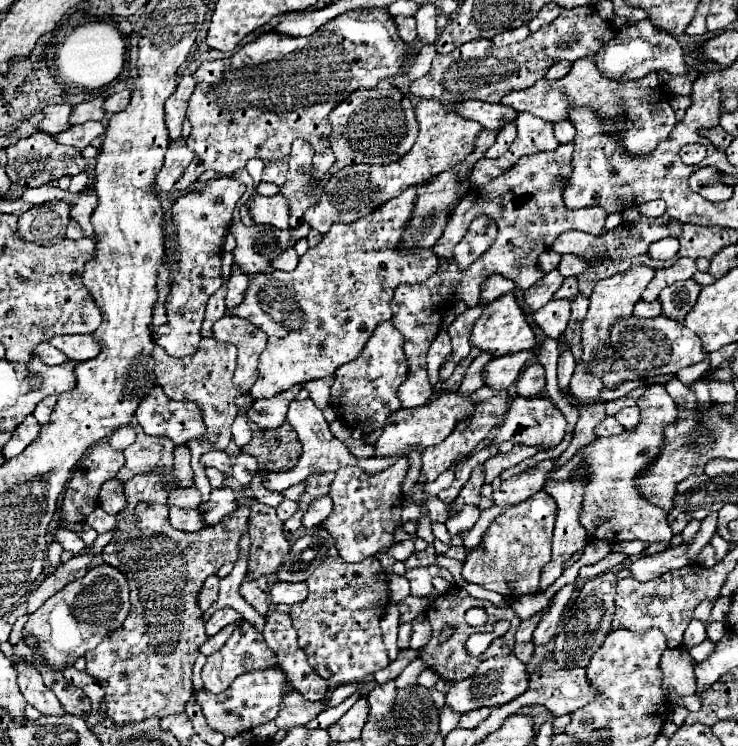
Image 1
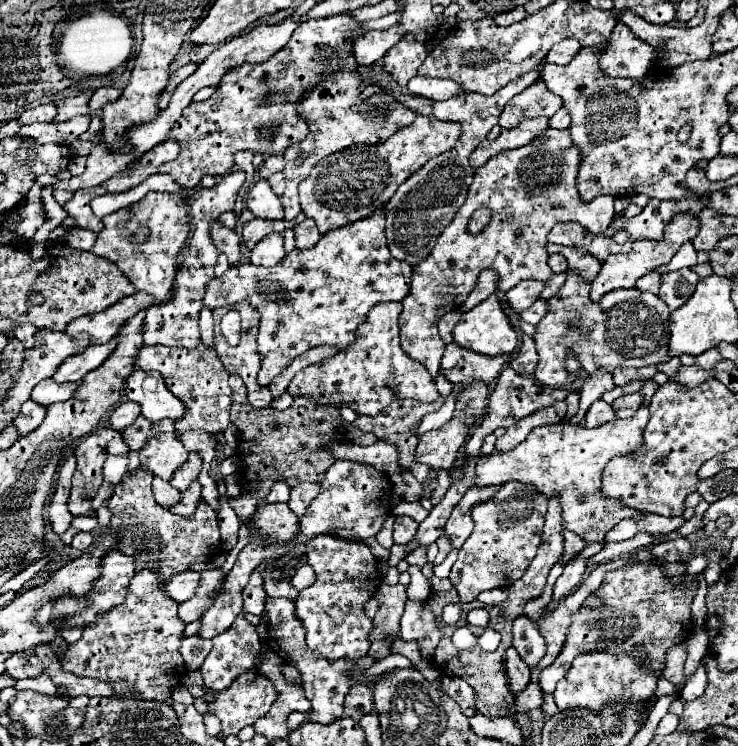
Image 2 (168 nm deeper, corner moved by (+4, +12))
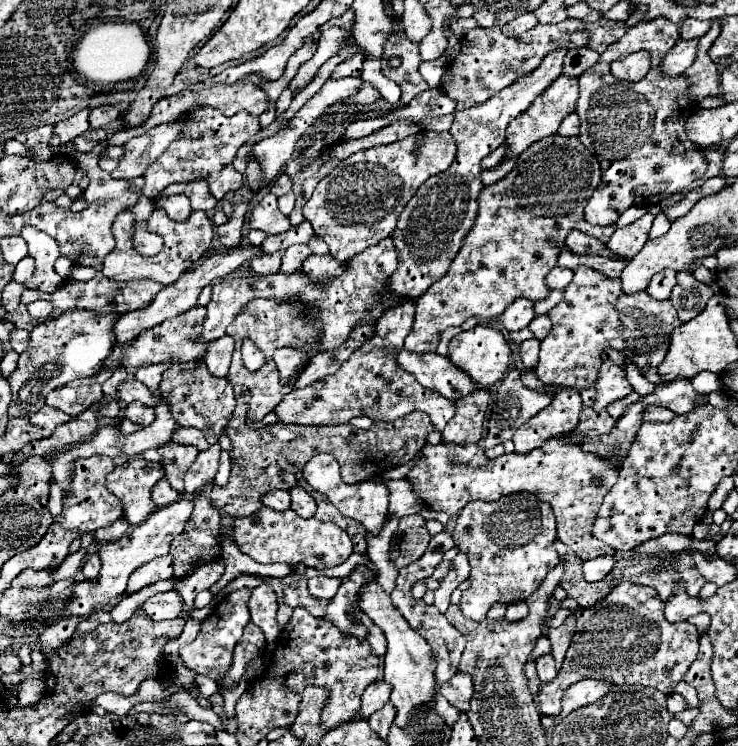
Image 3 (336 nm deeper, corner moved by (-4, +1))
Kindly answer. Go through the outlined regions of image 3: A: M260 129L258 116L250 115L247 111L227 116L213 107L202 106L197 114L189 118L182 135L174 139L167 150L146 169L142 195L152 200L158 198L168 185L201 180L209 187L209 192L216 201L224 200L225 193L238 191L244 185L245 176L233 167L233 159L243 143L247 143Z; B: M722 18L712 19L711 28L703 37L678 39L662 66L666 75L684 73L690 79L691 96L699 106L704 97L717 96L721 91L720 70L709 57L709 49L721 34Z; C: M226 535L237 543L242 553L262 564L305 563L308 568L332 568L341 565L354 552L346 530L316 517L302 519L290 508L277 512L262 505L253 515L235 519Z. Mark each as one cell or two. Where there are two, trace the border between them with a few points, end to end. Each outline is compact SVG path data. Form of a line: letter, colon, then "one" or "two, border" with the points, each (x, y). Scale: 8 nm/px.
A: one
B: two, border (698, 38), (695, 58), (684, 72)
C: one

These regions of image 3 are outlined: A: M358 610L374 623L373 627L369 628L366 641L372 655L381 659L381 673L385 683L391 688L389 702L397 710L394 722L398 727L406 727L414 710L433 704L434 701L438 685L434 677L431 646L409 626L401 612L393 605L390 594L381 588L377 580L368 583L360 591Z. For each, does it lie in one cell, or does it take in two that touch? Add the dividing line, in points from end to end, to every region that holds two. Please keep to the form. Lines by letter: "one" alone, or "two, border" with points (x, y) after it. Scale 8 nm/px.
A: two, border (374, 624), (382, 631), (385, 638), (386, 649), (381, 659)

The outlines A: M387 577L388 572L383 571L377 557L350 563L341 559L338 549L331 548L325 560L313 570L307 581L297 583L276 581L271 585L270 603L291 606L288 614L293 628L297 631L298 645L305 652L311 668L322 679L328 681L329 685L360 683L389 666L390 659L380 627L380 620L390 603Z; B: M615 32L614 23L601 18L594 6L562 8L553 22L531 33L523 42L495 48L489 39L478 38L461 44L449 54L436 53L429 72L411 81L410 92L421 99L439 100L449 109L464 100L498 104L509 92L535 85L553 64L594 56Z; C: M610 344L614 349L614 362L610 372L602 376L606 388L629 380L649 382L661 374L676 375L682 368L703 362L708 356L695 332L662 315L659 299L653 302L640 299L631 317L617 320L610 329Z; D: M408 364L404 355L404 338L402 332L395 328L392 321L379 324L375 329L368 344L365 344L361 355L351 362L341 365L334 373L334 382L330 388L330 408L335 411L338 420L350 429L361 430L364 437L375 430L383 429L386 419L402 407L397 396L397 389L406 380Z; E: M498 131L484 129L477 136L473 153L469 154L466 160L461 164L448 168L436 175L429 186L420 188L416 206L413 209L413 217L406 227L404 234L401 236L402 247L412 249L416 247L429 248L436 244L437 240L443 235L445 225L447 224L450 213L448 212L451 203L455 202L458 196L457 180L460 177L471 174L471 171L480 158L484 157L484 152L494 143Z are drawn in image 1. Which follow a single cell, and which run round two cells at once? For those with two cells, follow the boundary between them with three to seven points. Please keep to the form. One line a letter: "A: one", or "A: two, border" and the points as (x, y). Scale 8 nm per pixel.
A: two, border (306, 581), (307, 595), (300, 601), (290, 605)
B: one
C: two, border (662, 315), (646, 318), (632, 316)
D: one
E: one

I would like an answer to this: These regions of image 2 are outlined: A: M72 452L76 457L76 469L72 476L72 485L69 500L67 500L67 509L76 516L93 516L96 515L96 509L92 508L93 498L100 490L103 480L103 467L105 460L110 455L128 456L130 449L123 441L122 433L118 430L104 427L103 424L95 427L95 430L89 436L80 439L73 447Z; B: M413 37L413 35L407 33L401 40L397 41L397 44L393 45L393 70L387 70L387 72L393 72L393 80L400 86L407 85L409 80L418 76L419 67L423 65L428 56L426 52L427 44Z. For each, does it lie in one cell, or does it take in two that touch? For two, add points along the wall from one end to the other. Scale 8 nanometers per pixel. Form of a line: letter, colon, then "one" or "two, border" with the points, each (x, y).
A: one
B: one

